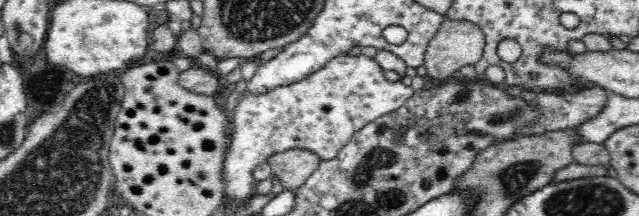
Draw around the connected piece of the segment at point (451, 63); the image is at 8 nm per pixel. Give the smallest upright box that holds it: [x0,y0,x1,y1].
[423,16,485,84]

